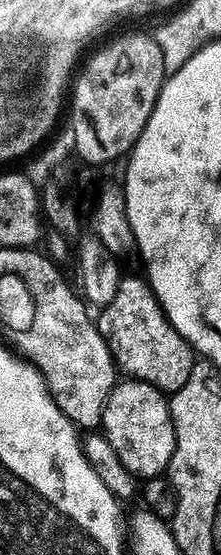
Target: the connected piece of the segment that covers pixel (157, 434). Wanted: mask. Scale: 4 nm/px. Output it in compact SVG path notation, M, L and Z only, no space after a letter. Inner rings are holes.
M131 378L118 382L105 402L100 430L111 441L115 457L138 480L156 479L168 468L175 449L175 429L169 399L158 387Z

